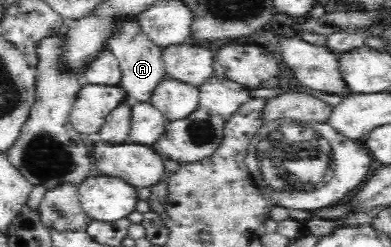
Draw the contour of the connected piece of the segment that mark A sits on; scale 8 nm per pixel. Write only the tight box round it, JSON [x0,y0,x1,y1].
[110,24,167,103]

